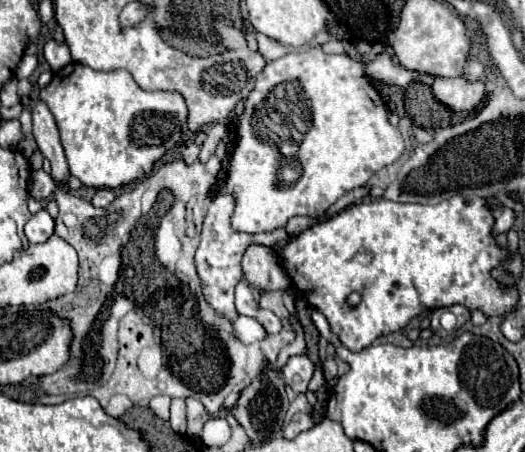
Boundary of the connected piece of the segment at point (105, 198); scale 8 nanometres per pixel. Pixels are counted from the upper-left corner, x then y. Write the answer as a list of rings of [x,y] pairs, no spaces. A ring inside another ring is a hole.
[[[97,190],[91,202],[93,202],[93,206],[105,208],[105,206],[109,206],[113,200],[115,200],[115,192],[113,192],[113,190]]]

